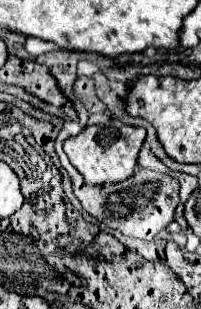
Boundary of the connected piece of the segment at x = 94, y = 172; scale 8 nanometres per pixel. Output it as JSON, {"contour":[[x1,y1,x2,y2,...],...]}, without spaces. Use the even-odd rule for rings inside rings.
{"contour":[[111,119,107,125,89,125,77,137,69,137,63,143,63,149,71,165,83,175,87,185,105,185,125,181,133,175,137,165,137,153,145,141,143,127,129,127,117,119]]}

